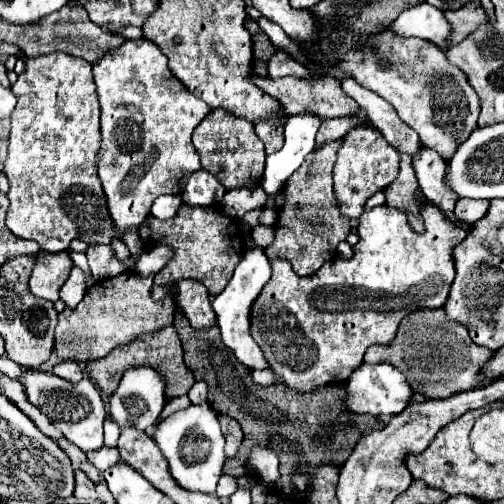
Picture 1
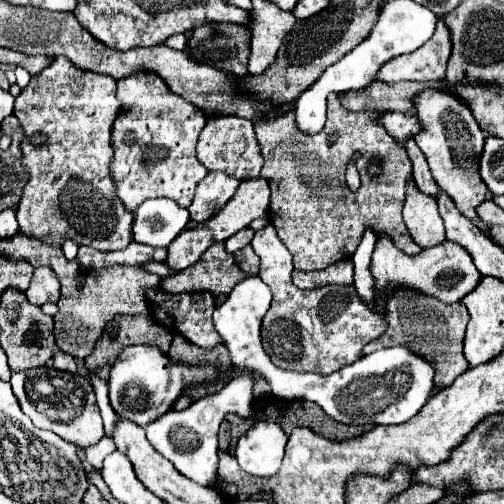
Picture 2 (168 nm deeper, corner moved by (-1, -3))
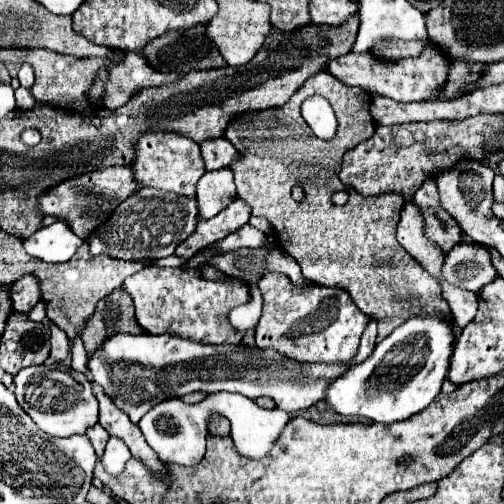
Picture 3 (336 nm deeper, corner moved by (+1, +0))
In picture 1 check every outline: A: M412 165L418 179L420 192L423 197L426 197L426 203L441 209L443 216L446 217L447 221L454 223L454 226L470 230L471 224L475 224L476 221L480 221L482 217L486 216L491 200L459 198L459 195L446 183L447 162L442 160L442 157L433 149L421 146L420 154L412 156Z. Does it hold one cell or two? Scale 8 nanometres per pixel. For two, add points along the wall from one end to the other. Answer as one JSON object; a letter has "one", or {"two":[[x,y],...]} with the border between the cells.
{"A":{"two":[[458,197],[455,202],[454,213],[465,223],[470,224]]}}

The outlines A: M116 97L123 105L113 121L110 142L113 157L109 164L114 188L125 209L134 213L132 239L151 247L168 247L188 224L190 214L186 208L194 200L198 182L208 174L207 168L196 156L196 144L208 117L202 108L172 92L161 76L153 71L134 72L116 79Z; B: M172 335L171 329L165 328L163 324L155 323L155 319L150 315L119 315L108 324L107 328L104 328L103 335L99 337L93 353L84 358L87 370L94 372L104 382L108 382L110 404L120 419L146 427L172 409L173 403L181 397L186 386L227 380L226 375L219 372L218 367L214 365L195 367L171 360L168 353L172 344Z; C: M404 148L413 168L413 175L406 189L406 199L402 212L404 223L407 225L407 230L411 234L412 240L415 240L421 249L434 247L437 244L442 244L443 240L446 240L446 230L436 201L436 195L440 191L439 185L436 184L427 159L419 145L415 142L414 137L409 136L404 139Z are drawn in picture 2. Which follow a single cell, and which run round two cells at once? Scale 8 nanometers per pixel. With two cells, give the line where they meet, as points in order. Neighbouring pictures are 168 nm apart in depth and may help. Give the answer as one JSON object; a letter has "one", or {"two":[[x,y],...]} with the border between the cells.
{"A":{"two":[[185,208],[170,198],[159,196],[145,199],[135,209],[134,213]]},"B":{"two":[[167,354],[150,344],[139,343],[129,345],[111,364],[108,381]]},"C":{"two":[[411,180],[418,189],[435,197]]}}

